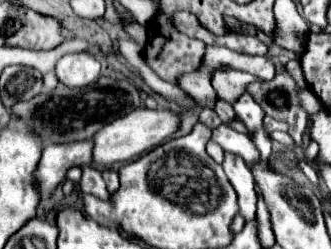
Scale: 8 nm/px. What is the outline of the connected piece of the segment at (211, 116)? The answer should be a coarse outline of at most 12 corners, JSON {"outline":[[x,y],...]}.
{"outline":[[204,108],[199,120],[210,129],[221,124],[221,119],[213,109]]}

